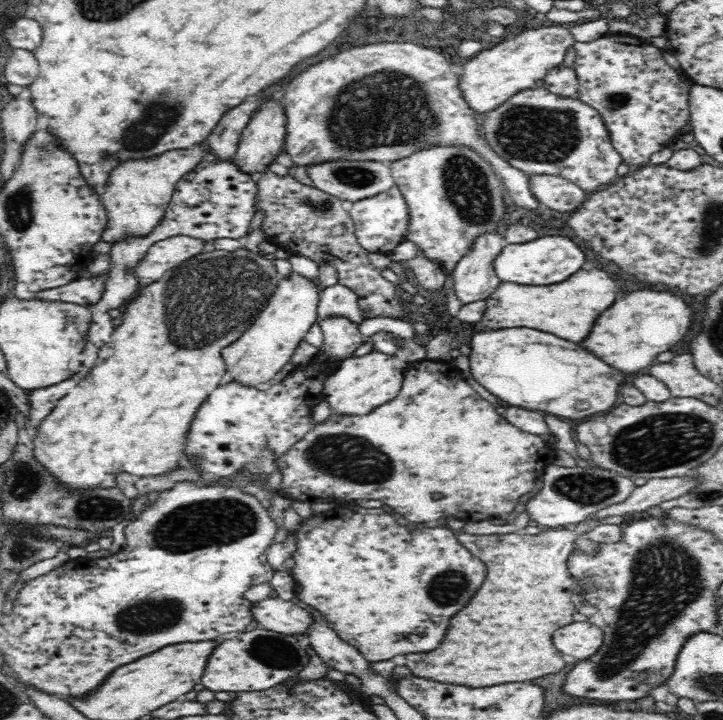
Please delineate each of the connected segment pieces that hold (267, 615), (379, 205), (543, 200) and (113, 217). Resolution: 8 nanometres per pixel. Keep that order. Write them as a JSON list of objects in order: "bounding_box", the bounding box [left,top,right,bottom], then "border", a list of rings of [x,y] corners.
[{"bounding_box":[250,597,314,634],"border":[[[280,597],[254,602],[250,609],[259,626],[280,634],[306,634],[314,622],[308,609]]]},{"bounding_box":[347,185,410,255],"border":[[[396,185],[386,192],[348,202],[347,209],[354,221],[356,238],[366,251],[381,252],[385,255],[404,240],[410,213],[404,197]]]},{"bounding_box":[528,173,591,212],"border":[[[532,173],[528,175],[529,189],[533,197],[546,208],[550,210],[558,210],[558,212],[571,212],[579,208],[579,206],[591,195],[591,191],[582,190],[574,182],[562,177],[560,174],[554,173]]]},{"bounding_box":[97,146,205,244],"border":[[[194,146],[186,149],[167,150],[162,154],[157,154],[155,157],[144,158],[144,160],[134,160],[134,164],[124,164],[118,170],[110,172],[110,178],[106,178],[106,186],[98,188],[97,192],[101,198],[100,202],[106,209],[108,220],[106,228],[102,234],[101,240],[112,244],[118,239],[130,235],[143,235],[153,230],[164,216],[166,207],[169,205],[170,197],[174,192],[177,182],[185,176],[189,170],[192,170],[198,161],[205,155],[203,148]]]}]

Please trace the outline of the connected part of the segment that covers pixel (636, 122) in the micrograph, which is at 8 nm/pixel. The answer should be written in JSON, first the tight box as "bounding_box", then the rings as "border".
{"bounding_box":[572,37,690,164],"border":[[[602,37],[592,42],[575,42],[575,60],[572,68],[578,76],[580,87],[577,96],[594,107],[610,131],[610,140],[622,155],[626,164],[648,164],[651,154],[666,146],[678,145],[678,128],[690,122],[689,86],[682,82],[674,69],[662,56],[661,49],[644,44],[624,44],[612,42],[612,38]]]}

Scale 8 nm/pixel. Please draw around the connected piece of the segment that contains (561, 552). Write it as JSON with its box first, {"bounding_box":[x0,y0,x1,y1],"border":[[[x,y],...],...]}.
{"bounding_box":[405,478,694,688],"border":[[[652,478],[647,484],[638,486],[630,493],[624,502],[613,504],[602,510],[598,510],[590,518],[571,527],[548,529],[540,528],[537,534],[525,532],[502,534],[468,534],[456,535],[457,541],[472,555],[486,564],[486,580],[482,588],[476,592],[476,596],[470,598],[470,602],[456,614],[456,620],[450,620],[450,626],[446,630],[446,638],[442,644],[426,654],[405,654],[405,665],[416,676],[428,676],[434,681],[462,685],[466,687],[482,688],[496,686],[502,682],[522,682],[542,678],[546,674],[556,674],[564,668],[567,659],[555,646],[552,646],[552,634],[560,627],[574,622],[574,599],[576,592],[573,579],[568,568],[568,558],[573,554],[573,546],[576,540],[586,537],[596,526],[604,524],[604,518],[610,516],[630,516],[639,512],[648,511],[651,506],[660,506],[661,503],[690,491],[694,486],[692,478]]]}

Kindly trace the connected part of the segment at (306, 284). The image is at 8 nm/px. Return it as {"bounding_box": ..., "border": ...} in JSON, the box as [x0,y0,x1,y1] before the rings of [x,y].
{"bounding_box":[222,271,321,387],"border":[[[292,271],[289,276],[280,276],[277,287],[260,314],[253,319],[248,329],[234,344],[222,349],[226,370],[232,379],[254,387],[265,387],[274,375],[290,362],[298,344],[305,340],[308,330],[318,321],[318,302],[321,285]]]}

